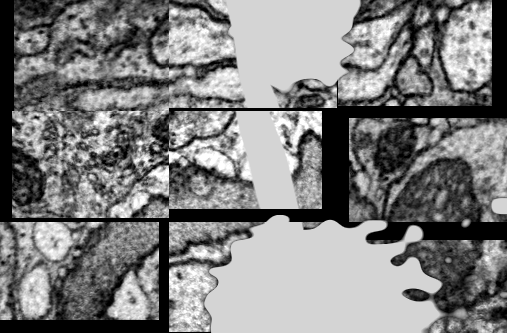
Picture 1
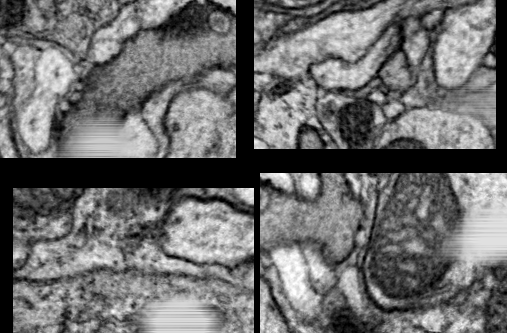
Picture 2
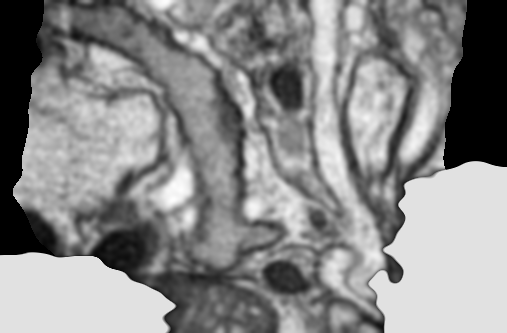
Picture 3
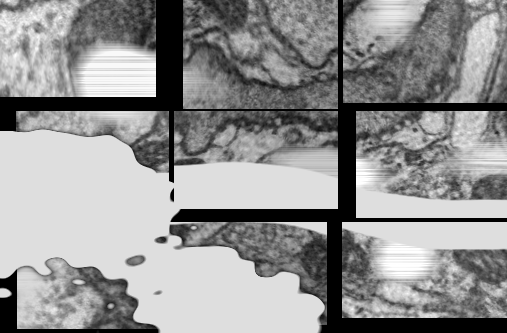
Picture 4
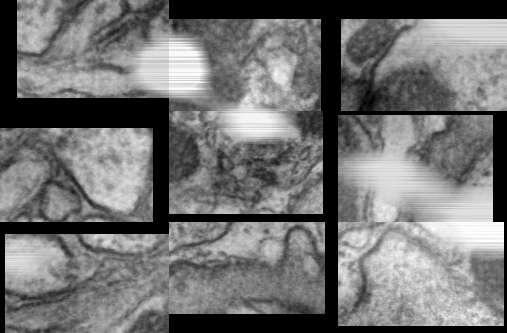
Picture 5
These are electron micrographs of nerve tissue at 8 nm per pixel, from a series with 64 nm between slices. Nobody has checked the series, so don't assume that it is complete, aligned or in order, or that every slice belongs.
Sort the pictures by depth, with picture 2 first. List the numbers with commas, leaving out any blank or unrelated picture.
2, 1, 3, 5, 4

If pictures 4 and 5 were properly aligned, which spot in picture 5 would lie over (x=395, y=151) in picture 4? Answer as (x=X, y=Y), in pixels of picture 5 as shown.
(x=286, y=175)

